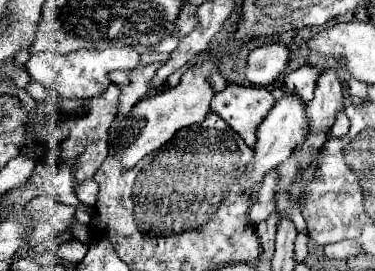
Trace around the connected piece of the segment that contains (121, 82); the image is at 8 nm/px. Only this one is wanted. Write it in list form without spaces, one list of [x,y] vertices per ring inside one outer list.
[[[152,63],[152,65],[140,65],[138,69],[132,71],[118,71],[118,73],[110,73],[110,81],[116,83],[122,89],[122,97],[120,97],[120,107],[116,119],[111,123],[109,135],[111,141],[116,137],[115,128],[118,123],[126,115],[130,115],[130,109],[136,101],[144,99],[150,91],[150,81],[154,79],[156,71],[162,67],[162,63]]]

